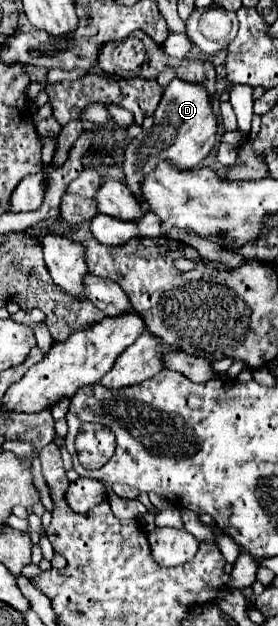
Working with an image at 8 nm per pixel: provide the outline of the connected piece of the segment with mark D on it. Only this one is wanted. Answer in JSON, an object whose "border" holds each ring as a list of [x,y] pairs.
{"border":[[[173,78],[165,88],[153,118],[155,118],[155,126],[149,132],[133,138],[133,142],[125,150],[123,172],[127,186],[131,188],[137,200],[141,200],[141,188],[139,188],[141,180],[155,170],[157,162],[171,160],[179,168],[195,168],[217,144],[219,122],[213,114],[209,92],[203,84],[187,84],[185,80]]]}

